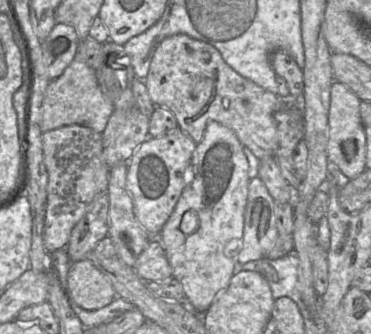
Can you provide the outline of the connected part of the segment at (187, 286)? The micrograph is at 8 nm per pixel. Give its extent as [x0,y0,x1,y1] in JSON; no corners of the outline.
[158,121,250,313]

